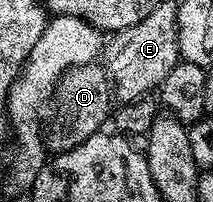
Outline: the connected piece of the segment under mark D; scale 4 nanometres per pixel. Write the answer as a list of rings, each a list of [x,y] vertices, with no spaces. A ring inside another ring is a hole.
[[[101,63],[85,64],[67,70],[58,82],[52,101],[52,111],[49,113],[50,120],[48,116],[48,123],[44,128],[44,143],[47,153],[67,152],[80,146],[80,142],[98,135],[103,131],[105,124],[102,123],[105,120],[107,123],[111,119],[110,103],[115,103],[115,100],[110,75],[106,73],[105,67]]]

